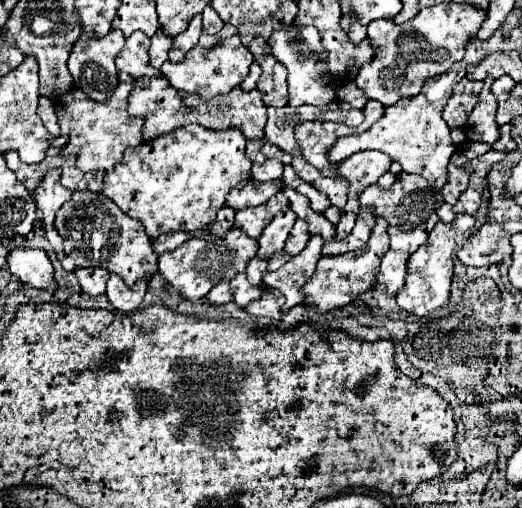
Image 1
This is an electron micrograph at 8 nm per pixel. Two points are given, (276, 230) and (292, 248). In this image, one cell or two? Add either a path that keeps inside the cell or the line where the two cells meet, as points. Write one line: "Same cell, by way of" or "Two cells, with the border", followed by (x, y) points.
Two cells, with the border (284, 249), (289, 233), (291, 232), (291, 229), (294, 227), (294, 224), (296, 223), (297, 219)

